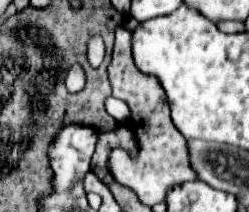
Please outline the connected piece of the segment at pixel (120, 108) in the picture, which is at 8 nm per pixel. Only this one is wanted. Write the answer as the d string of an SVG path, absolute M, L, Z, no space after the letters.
M107 97L107 99L105 99L105 109L107 109L107 113L109 113L117 123L125 123L125 121L129 119L129 107L127 107L121 99Z

